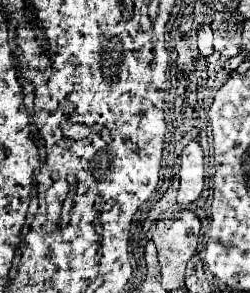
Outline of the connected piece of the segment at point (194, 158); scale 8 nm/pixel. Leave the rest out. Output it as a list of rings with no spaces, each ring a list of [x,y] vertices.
[[[191,142],[189,146],[181,146],[181,186],[177,192],[179,204],[191,204],[201,196],[205,184],[205,164],[203,164],[203,150],[199,142]]]

